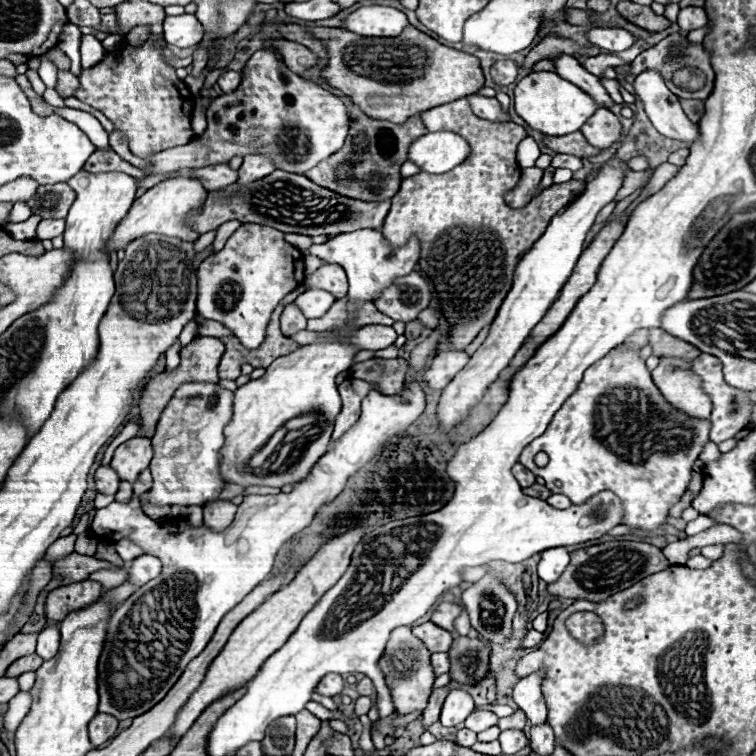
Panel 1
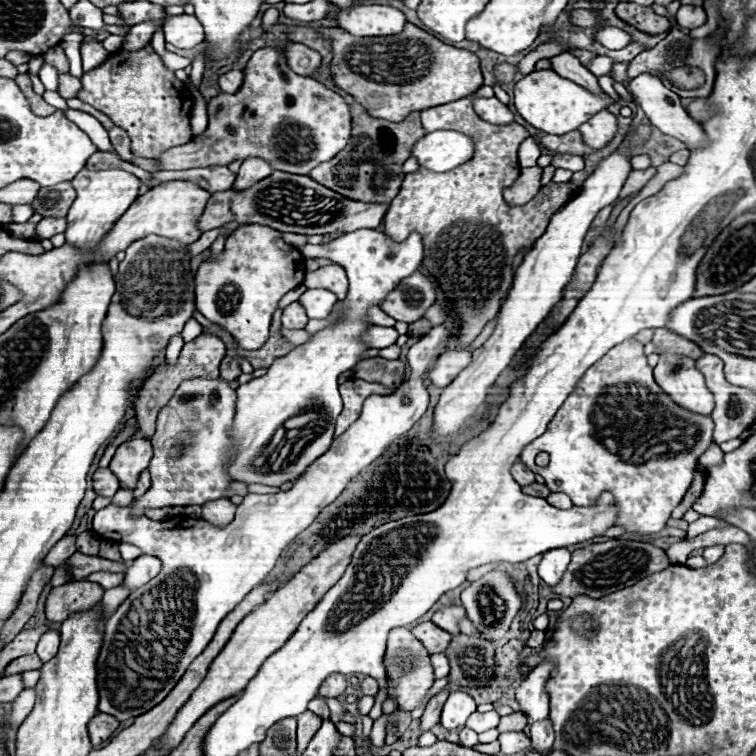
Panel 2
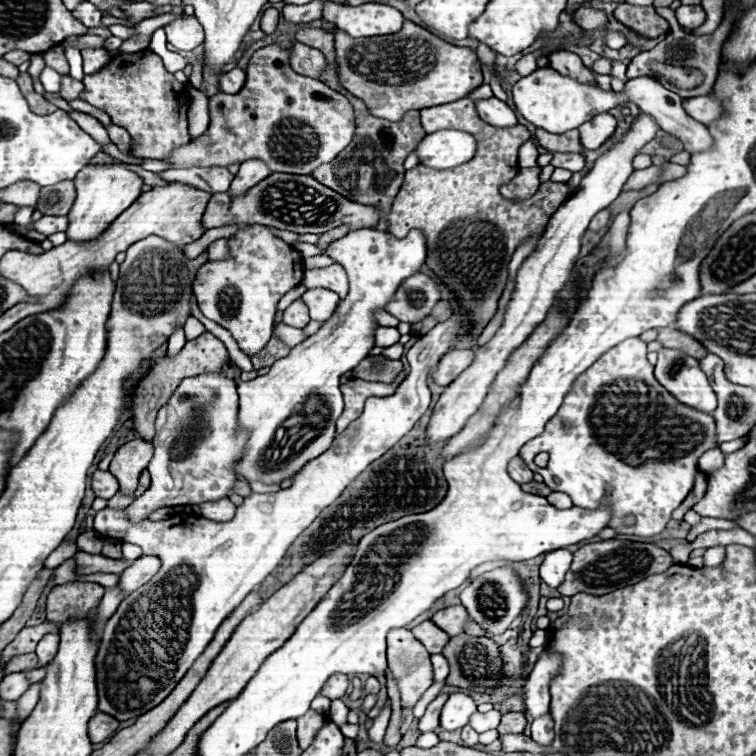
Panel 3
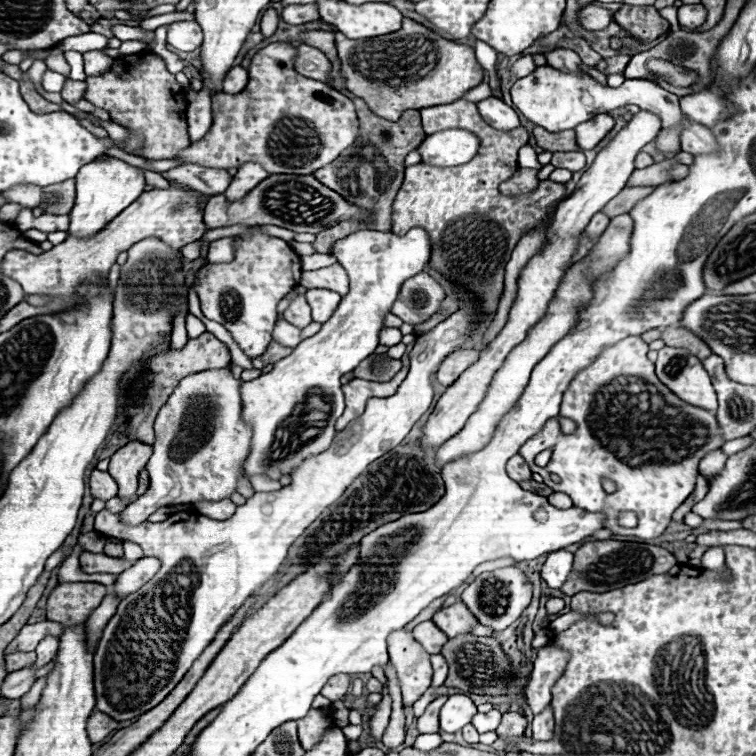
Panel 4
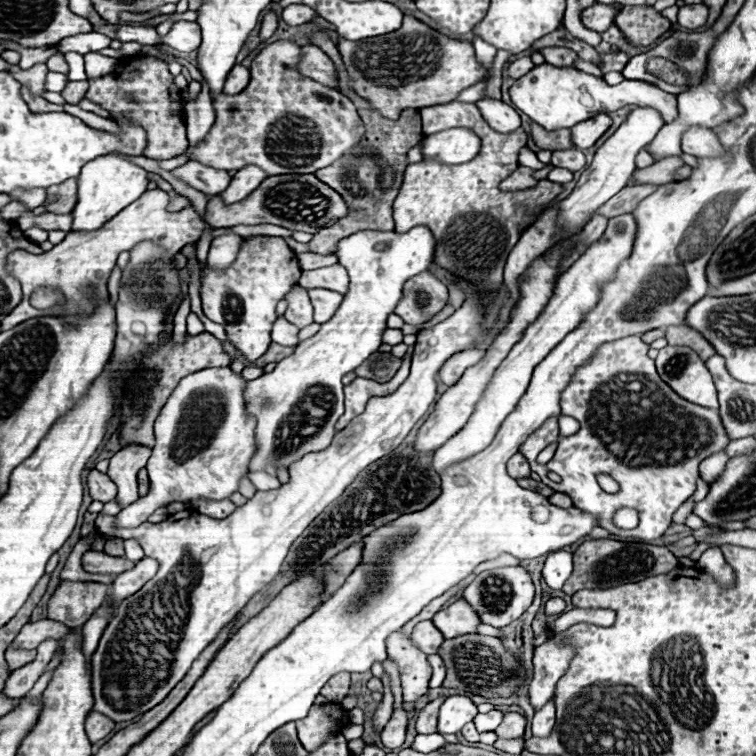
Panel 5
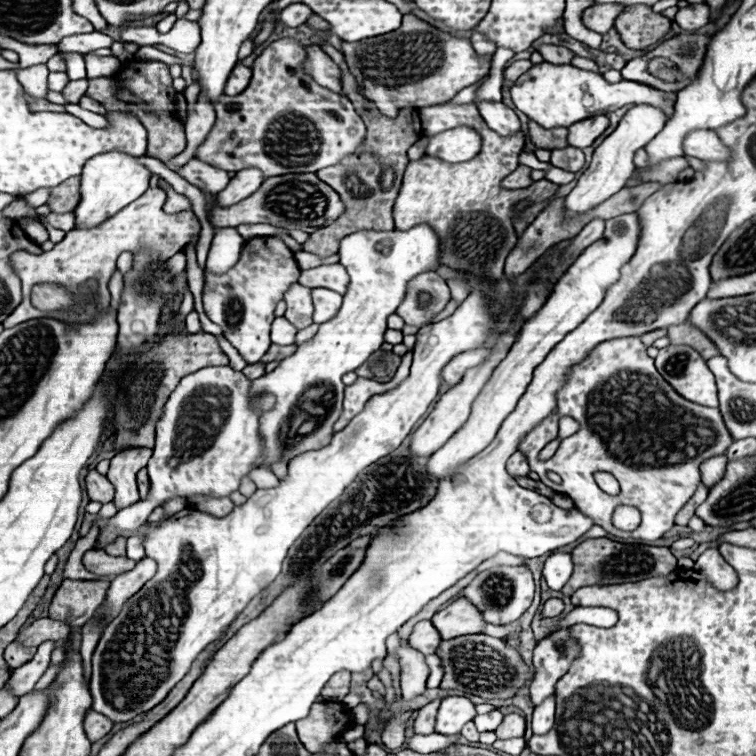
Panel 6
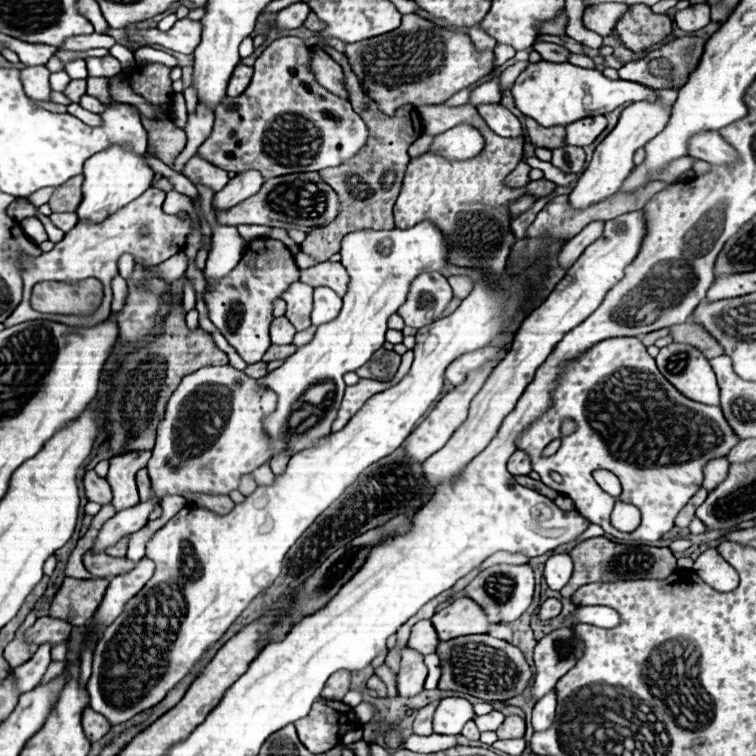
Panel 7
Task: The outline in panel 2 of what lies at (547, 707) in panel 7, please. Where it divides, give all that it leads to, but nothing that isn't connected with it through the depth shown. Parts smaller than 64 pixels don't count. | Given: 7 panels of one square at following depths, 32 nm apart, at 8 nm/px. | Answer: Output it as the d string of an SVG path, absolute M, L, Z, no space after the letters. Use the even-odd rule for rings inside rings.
M544 718L544 720L538 720L538 722L532 722L532 742L534 746L542 752L542 754L548 754L550 748L552 748L552 742L554 742L554 730L552 730L552 722L550 718Z

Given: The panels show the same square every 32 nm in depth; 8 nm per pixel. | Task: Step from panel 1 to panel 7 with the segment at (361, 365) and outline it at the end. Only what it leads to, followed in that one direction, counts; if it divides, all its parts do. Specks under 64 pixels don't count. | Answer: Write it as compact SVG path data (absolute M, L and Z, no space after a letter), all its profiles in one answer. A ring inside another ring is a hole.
M380 348L378 352L374 352L370 362L366 362L366 366L362 366L356 374L360 378L370 380L390 380L396 374L398 366L400 366L400 354Z

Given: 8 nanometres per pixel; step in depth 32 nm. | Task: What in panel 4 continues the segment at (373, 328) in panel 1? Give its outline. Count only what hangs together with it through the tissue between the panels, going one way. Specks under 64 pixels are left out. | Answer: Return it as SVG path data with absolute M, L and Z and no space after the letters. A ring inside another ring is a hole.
M384 328L384 330L380 332L380 344L384 344L384 346L394 346L394 344L398 344L398 342L402 342L402 332L400 332L398 328Z

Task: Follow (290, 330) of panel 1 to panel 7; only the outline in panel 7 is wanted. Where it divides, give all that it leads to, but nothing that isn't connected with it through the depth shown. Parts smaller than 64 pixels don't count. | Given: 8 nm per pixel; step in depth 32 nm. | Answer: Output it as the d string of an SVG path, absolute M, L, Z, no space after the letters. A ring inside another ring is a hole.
M294 282L282 294L282 300L288 304L286 318L296 326L296 330L310 328L310 310L312 310L312 292L314 288L304 282Z

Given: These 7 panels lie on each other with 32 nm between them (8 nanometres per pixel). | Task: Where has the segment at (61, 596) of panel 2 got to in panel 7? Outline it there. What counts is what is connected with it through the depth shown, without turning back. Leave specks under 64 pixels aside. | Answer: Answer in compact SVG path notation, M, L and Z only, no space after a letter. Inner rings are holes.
M66 578L62 588L52 600L50 616L70 622L72 626L84 626L94 616L94 610L100 606L108 580L78 580Z

